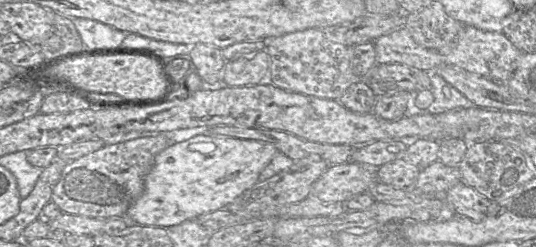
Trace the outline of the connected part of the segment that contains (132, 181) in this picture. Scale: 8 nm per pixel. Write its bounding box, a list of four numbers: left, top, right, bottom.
[51,133,172,218]

